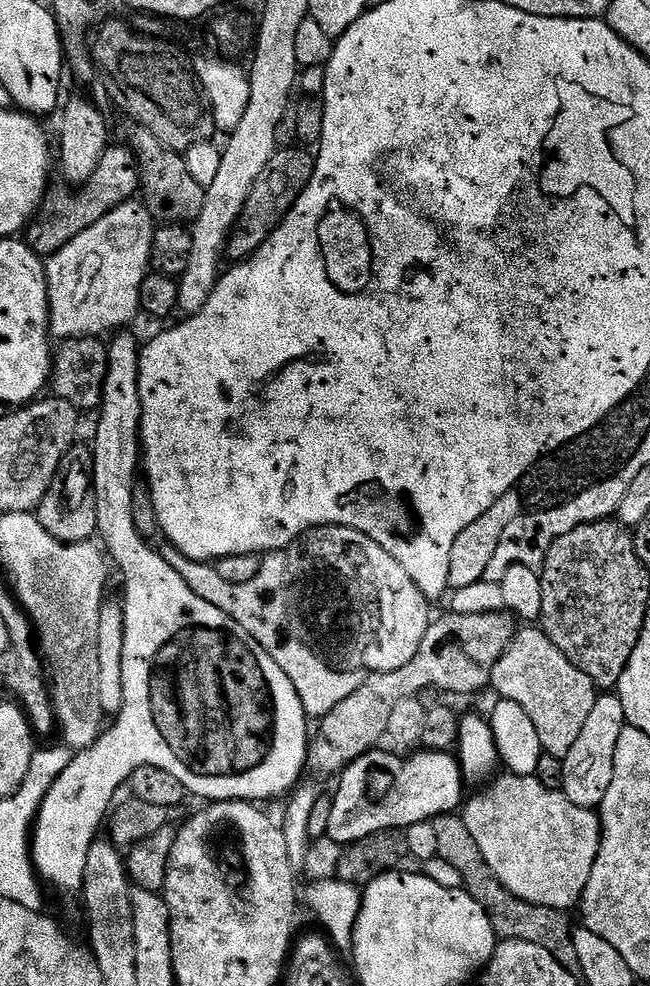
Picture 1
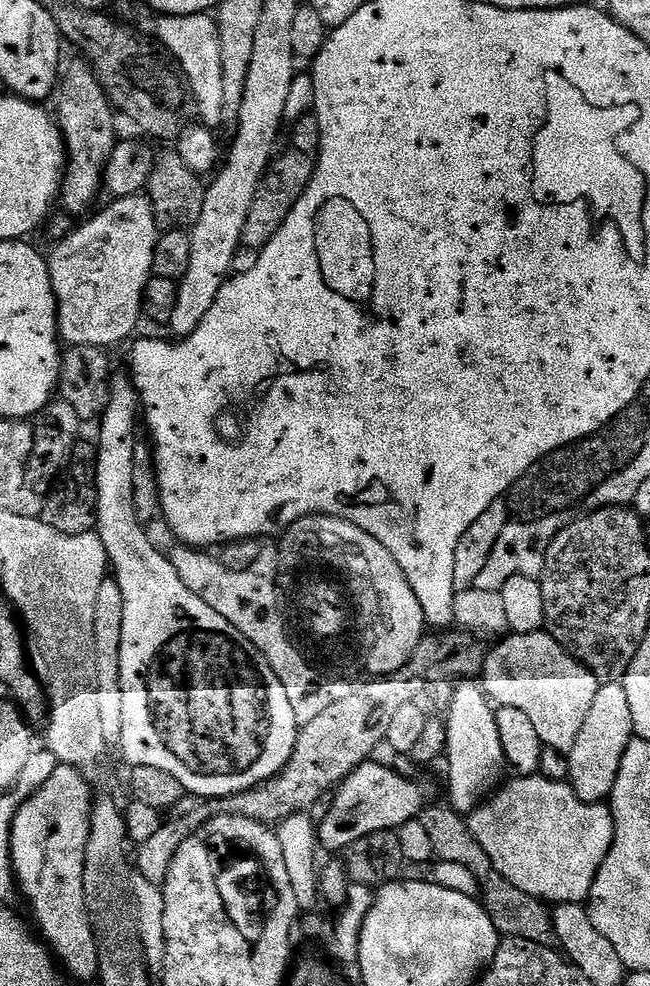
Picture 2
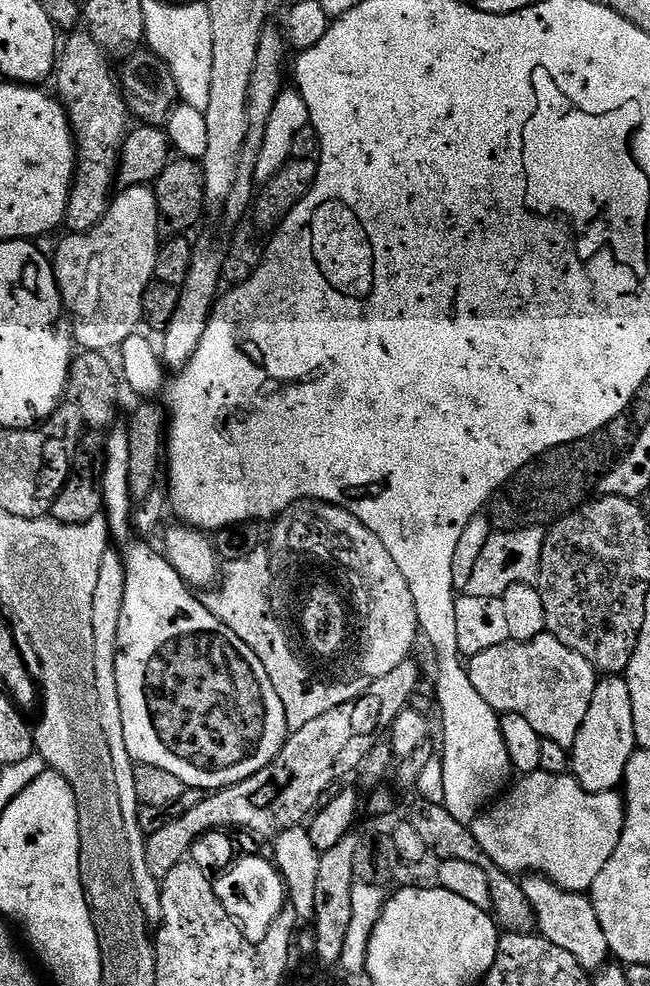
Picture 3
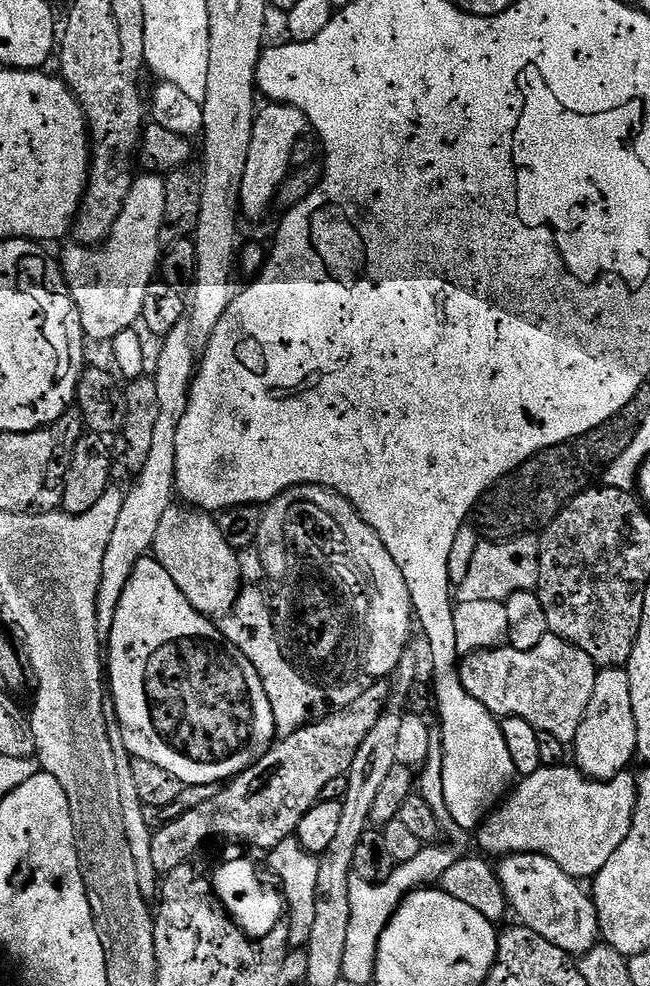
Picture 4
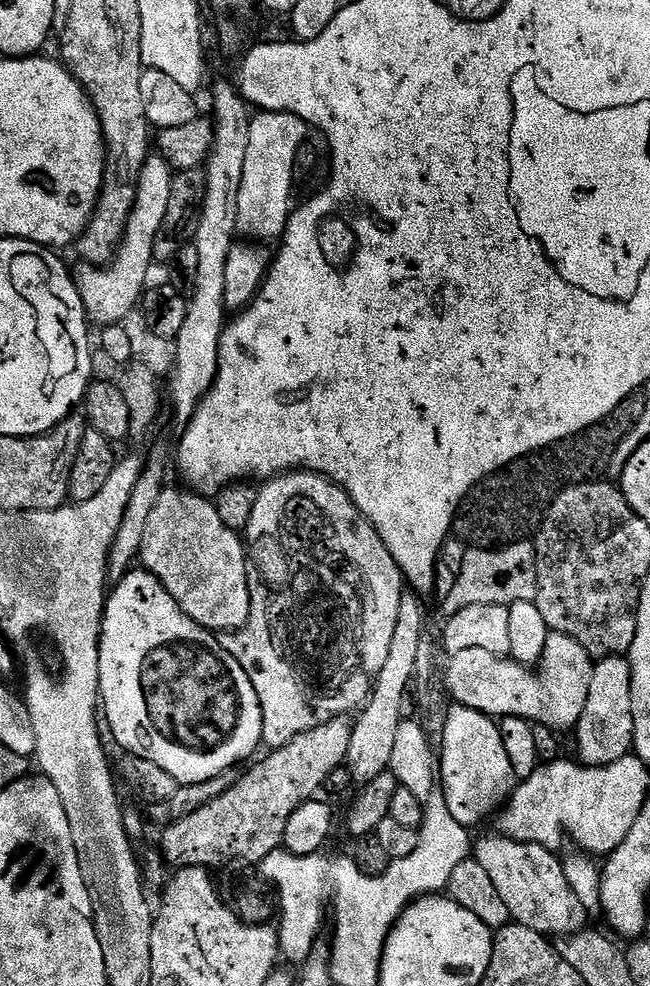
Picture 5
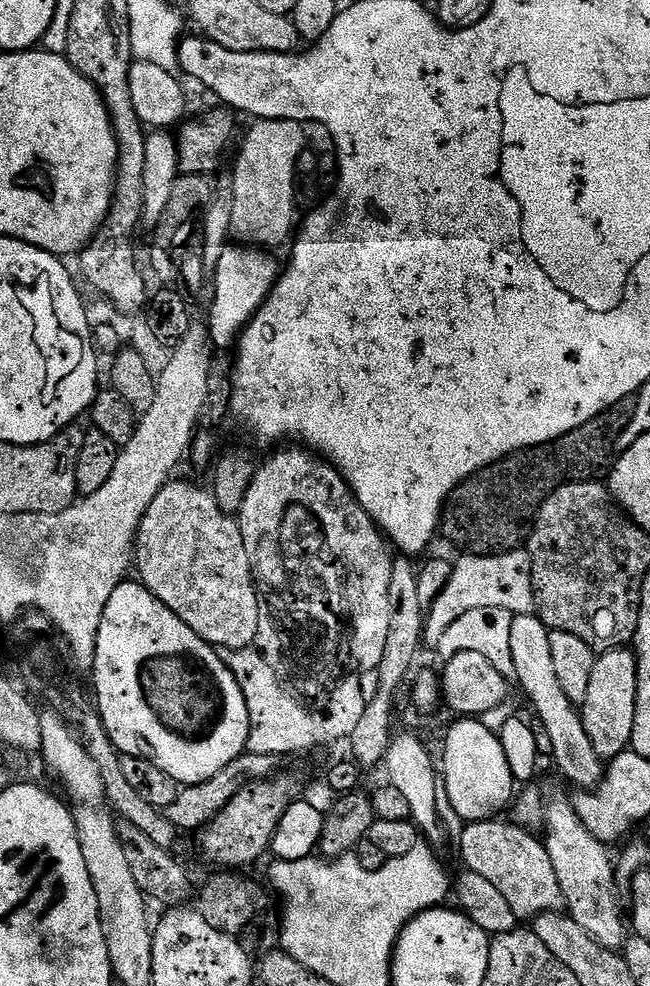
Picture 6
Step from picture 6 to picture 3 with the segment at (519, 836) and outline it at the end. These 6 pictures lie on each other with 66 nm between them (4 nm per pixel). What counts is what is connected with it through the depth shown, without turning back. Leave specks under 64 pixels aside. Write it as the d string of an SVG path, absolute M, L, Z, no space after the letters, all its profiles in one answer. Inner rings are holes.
M532 874L523 881L522 887L533 913L538 917L538 932L554 946L574 954L574 958L585 970L598 970L609 959L606 934L598 922L591 899L578 892L565 892L547 878Z

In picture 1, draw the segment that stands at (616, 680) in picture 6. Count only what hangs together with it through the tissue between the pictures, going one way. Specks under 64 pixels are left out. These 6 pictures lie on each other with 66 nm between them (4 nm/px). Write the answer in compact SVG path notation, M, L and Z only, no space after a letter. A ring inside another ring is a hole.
M597 695L594 710L590 710L590 718L586 718L586 726L582 726L582 734L578 734L578 742L574 742L574 746L570 746L570 754L563 757L562 790L566 798L574 802L574 806L599 809L601 802L606 798L606 790L610 790L610 782L614 778L614 750L618 746L618 736L625 727L626 721L619 695Z

